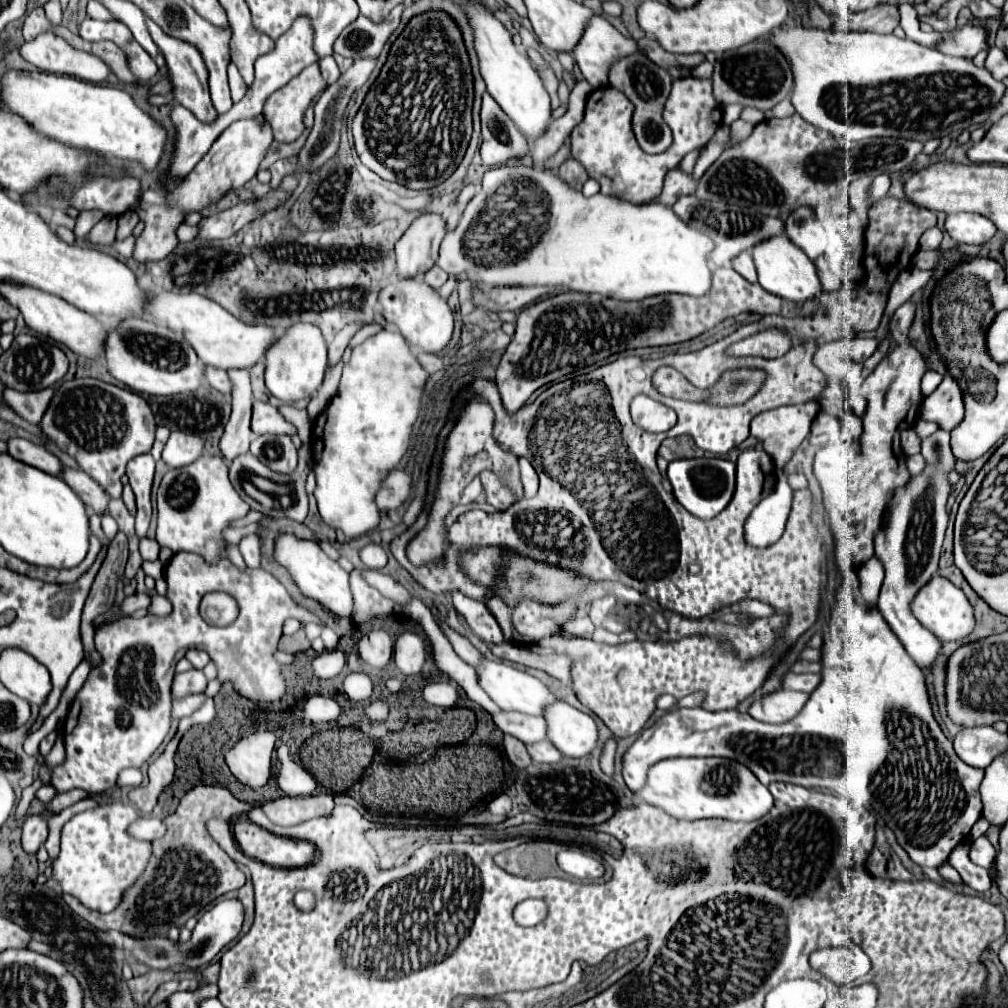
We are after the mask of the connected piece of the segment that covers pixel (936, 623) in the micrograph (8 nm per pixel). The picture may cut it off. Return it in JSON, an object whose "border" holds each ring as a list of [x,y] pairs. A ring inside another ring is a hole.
{"border":[[[941,575],[931,577],[931,581],[927,581],[927,585],[923,587],[925,589],[921,589],[915,595],[915,601],[911,603],[911,613],[915,615],[915,619],[941,641],[955,641],[967,637],[975,627],[975,619],[973,619],[973,607],[969,605],[965,593],[961,593],[961,589],[951,585],[951,581],[943,579]]]}

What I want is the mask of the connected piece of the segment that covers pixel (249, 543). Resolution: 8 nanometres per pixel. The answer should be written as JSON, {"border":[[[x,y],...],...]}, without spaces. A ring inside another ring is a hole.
{"border":[[[245,535],[239,541],[239,551],[241,551],[247,567],[259,567],[259,561],[261,561],[261,541],[259,541],[257,535]]]}

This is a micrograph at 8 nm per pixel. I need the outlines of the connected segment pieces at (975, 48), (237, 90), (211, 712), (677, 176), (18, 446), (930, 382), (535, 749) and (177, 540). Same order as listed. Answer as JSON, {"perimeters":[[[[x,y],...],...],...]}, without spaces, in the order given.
{"perimeters":[[[[963,25],[955,31],[943,33],[943,39],[935,45],[941,53],[973,59],[979,51],[989,51],[989,29],[985,25]]],[[[233,63],[229,65],[229,87],[231,87],[233,101],[241,101],[243,95],[245,95],[245,91],[247,91],[247,85],[241,79],[241,75],[239,75],[239,71],[237,71],[237,67]]],[[[209,699],[201,709],[197,709],[191,717],[185,717],[181,723],[179,723],[179,731],[185,733],[187,729],[191,729],[193,725],[205,725],[205,723],[211,723],[215,717],[215,705],[213,705],[213,699]]],[[[673,169],[673,171],[667,173],[663,193],[657,197],[657,201],[665,203],[665,205],[673,205],[677,201],[677,197],[691,195],[693,191],[695,191],[693,177],[687,175],[687,173],[683,173],[681,169]]],[[[11,437],[7,441],[7,453],[11,453],[13,459],[27,463],[31,467],[37,467],[45,473],[51,475],[61,475],[61,463],[57,461],[57,457],[47,451],[43,445],[31,443],[29,439],[21,439],[21,437]]],[[[927,371],[925,373],[925,377],[923,377],[923,381],[921,381],[921,393],[923,395],[931,395],[933,393],[933,389],[941,383],[941,379],[943,379],[943,375],[941,373],[937,373],[937,371]]],[[[539,741],[535,745],[525,745],[527,753],[531,755],[533,761],[537,763],[555,763],[561,759],[561,753],[555,749],[551,741]]],[[[201,455],[191,465],[169,469],[157,489],[157,533],[155,539],[161,547],[173,553],[191,551],[199,553],[205,561],[217,563],[225,555],[225,539],[221,531],[227,523],[249,513],[249,505],[239,497],[227,477],[223,457]]]]}

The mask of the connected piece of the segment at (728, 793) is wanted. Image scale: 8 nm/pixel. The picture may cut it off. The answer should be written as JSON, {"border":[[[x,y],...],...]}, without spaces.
{"border":[[[719,757],[663,759],[651,767],[641,793],[645,803],[663,809],[675,819],[721,817],[729,821],[755,821],[773,807],[769,789],[745,765]]]}

